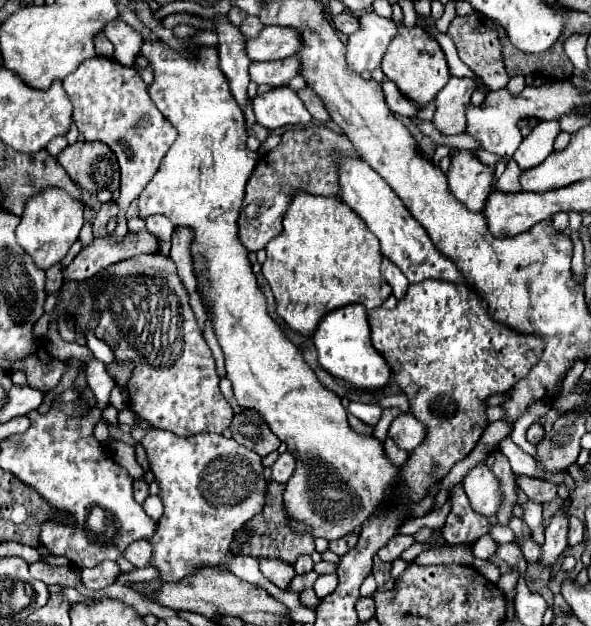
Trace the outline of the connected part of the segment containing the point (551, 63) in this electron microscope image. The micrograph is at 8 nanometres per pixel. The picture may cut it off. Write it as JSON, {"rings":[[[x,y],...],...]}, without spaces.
{"rings":[[[498,24],[498,34],[502,42],[502,56],[506,64],[506,72],[510,76],[524,74],[524,76],[552,76],[558,80],[568,80],[574,72],[572,62],[562,50],[562,40],[556,40],[556,44],[540,54],[528,54],[512,48],[512,42],[508,42],[506,30]]]}

